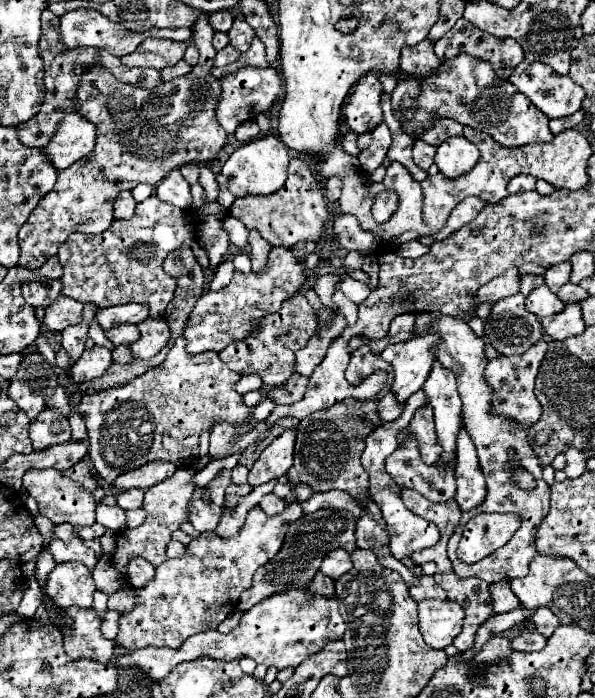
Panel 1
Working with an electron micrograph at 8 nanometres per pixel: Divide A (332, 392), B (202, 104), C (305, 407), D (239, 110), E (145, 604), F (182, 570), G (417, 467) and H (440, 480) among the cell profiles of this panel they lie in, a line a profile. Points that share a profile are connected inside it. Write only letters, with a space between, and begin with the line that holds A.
A C
B
D
E F
G H

